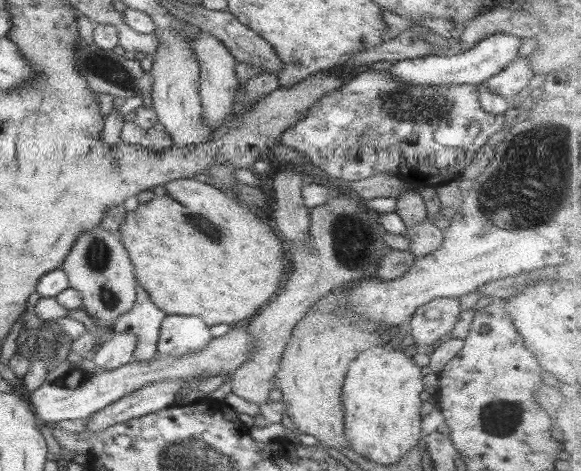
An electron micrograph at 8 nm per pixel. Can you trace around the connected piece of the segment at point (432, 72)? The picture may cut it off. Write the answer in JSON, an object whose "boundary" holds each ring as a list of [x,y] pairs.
{"boundary":[[[493,34],[481,40],[473,49],[454,56],[439,56],[431,54],[424,58],[397,61],[388,71],[388,76],[396,82],[405,85],[424,85],[435,88],[440,85],[477,85],[481,86],[491,76],[495,76],[519,55],[521,39],[511,34]]]}

